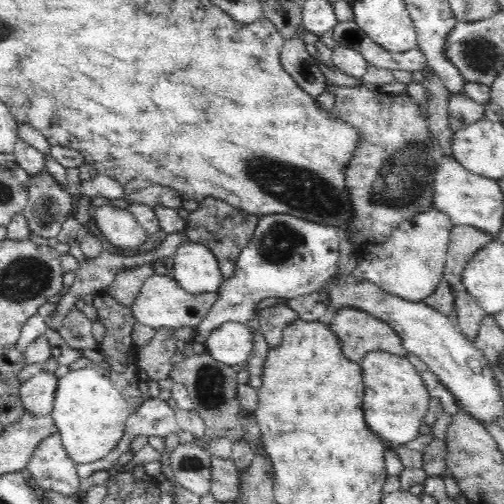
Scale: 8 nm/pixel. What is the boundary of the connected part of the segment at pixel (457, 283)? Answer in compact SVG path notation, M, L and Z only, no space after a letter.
M454 225L452 227L442 279L450 285L454 296L458 294L458 290L464 290L461 278L467 262L492 240L488 233L483 233L471 226Z

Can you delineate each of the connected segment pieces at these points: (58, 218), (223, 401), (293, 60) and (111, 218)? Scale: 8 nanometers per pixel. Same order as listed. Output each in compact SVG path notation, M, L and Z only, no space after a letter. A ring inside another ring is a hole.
M48 171L29 176L27 182L29 200L23 208L29 229L43 238L58 236L66 218L72 215L74 190L66 190Z
M206 350L200 354L189 355L184 360L174 364L169 372L174 383L181 383L187 387L190 399L195 404L194 411L200 414L205 422L205 436L203 440L208 444L214 439L223 437L234 444L243 439L245 431L241 425L240 402L237 398L237 372L223 362L218 362Z
M293 37L285 41L281 50L281 63L292 75L292 78L308 94L317 97L327 90L327 82L315 55L311 56L306 51L306 43L300 38Z
M109 203L95 207L93 216L102 236L122 251L139 250L146 242L147 232L130 211Z

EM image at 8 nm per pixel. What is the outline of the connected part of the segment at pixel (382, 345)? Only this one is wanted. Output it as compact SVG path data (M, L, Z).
M340 309L331 320L333 331L341 339L342 350L352 362L361 363L368 353L382 351L398 355L399 357L411 357L410 352L403 346L401 336L387 322L372 316L360 309Z

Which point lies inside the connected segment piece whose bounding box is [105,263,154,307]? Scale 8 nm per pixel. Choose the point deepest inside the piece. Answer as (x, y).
(126, 285)

